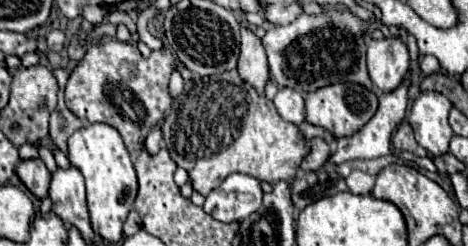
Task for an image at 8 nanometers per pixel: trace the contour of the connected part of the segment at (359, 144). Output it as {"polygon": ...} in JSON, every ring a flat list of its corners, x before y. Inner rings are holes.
{"polygon":[[406,74,406,78,402,80,402,84,392,90,392,92,386,92,380,96,380,106,376,110,376,114,372,116,372,120,360,128,358,132,354,132,352,136,346,136,346,138,340,138,340,146,338,150,330,156,330,162,334,164,342,164,346,160,354,160,354,158,378,158,378,156,386,156,386,154,392,154,392,146,388,144,388,136,392,136,394,128,404,120,404,114,406,114,406,104,408,104,408,84,410,84,410,74]]}

